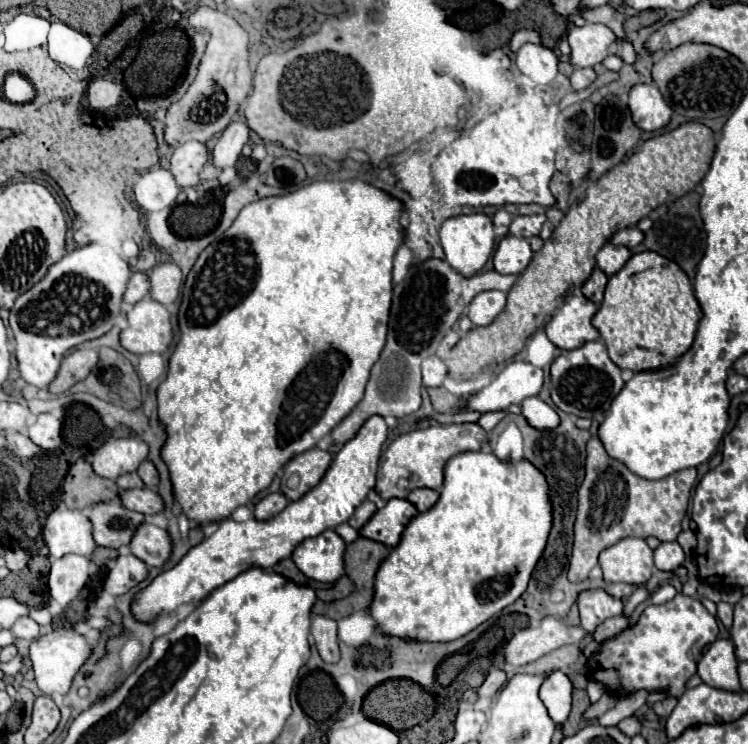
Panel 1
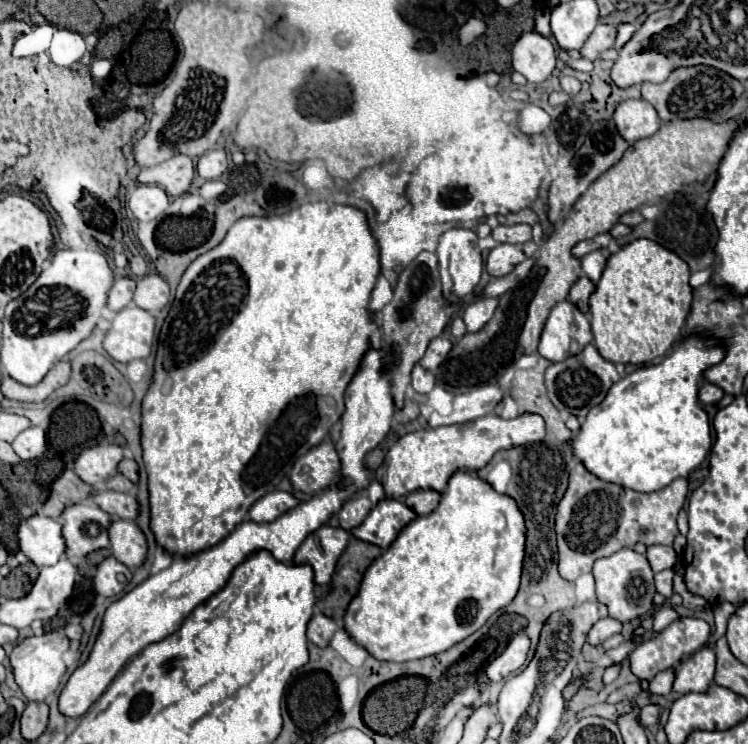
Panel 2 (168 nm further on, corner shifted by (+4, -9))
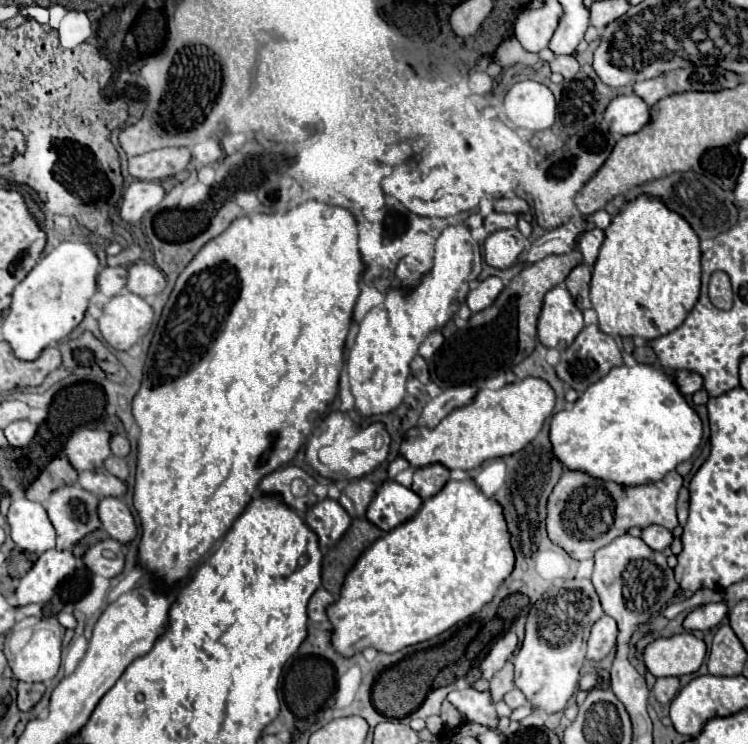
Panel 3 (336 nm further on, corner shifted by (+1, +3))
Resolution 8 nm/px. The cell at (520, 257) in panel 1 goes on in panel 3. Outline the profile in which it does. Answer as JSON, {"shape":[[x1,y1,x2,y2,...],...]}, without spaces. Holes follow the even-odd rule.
{"shape":[[517,228,495,230,487,236,483,244,485,262,499,270,513,266,525,250,527,250,527,238]]}

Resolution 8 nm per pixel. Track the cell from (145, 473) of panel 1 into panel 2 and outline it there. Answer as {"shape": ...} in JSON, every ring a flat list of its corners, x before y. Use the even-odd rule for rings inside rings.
{"shape":[[124,458,124,460,120,462,120,472,122,472,128,480,132,480,134,484,138,484,138,464,136,464,132,458]]}

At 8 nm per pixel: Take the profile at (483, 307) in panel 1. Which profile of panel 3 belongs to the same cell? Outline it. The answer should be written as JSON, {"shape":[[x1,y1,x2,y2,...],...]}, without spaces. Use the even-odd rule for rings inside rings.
{"shape":[[489,276,483,282,479,282,467,296,467,306,471,308,471,312,481,312,487,306,493,304,493,300,499,296,499,292,503,290,503,282,497,276]]}

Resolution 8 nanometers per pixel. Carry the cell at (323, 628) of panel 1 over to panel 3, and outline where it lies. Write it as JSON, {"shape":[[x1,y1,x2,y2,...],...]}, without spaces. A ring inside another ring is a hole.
{"shape":[[317,588,315,594,311,596,309,600,309,606,307,606,307,616,313,620,313,622,327,622,327,606,333,604,335,598,331,592,327,592,325,588]]}

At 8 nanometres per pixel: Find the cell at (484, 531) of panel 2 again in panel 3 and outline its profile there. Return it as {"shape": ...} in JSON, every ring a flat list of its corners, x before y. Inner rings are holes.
{"shape":[[471,478,461,482,449,480,435,496,423,502,421,510,411,520,375,540,355,562,341,586,341,598,327,606,331,644,343,658,351,658,367,646,393,654,405,646,439,636,491,602,513,566,515,554,509,544,507,524,503,524,501,506,493,498,487,498]]}

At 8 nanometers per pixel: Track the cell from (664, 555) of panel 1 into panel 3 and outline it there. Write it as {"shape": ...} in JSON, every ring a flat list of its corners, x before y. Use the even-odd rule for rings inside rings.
{"shape":[[651,524,651,526,643,528,641,540,643,540,649,548,653,548,653,550,661,552,661,550,665,550,665,548,673,542,673,534,671,534,667,528,663,528,663,526]]}

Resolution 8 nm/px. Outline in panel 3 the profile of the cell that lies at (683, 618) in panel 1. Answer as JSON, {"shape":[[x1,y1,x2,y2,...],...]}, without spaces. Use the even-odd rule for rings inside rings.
{"shape":[[713,602,713,604,703,604,695,608,687,618,685,618,685,628,689,630,711,630,719,626,725,616,727,616,727,604,725,602]]}

